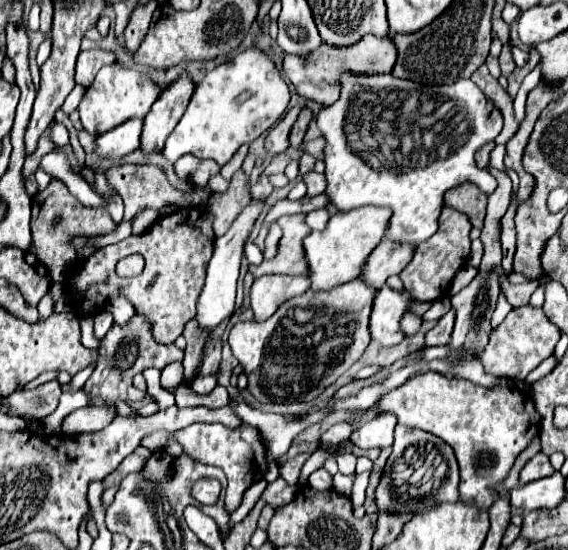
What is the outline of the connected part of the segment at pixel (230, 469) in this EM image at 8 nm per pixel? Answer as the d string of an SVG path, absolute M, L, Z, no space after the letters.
M195 423L187 429L169 433L169 431L155 431L151 435L147 435L145 439L141 439L141 445L147 447L151 453L161 453L161 449L165 447L167 439L177 439L183 445L183 451L187 455L191 455L193 459L213 465L213 467L221 467L229 479L227 485L227 495L225 495L225 511L233 513L239 505L241 505L241 497L243 491L247 487L251 487L255 481L259 481L265 471L267 471L267 461L265 461L265 447L259 439L259 433L255 427L251 425L243 425L237 429L227 429L225 425L219 423Z

